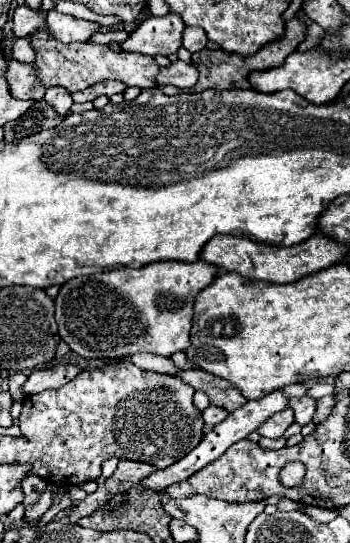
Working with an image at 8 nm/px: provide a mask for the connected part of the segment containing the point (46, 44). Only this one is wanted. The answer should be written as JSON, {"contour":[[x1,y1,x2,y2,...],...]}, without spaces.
{"contour":[[43,23,37,31,27,35,33,51,35,51,35,61,33,61,33,69,35,69,35,77,41,81,41,85,49,87,63,87,69,93,75,91,83,91,99,81,107,81,107,79,117,79,125,85,135,85,141,89,149,89,155,87,157,83,153,81,153,77,157,75,159,65,151,59,151,57,141,57,141,53,125,53,125,51,111,51,107,45,97,45,97,43,59,43,53,39,53,35,49,33,47,25]]}

